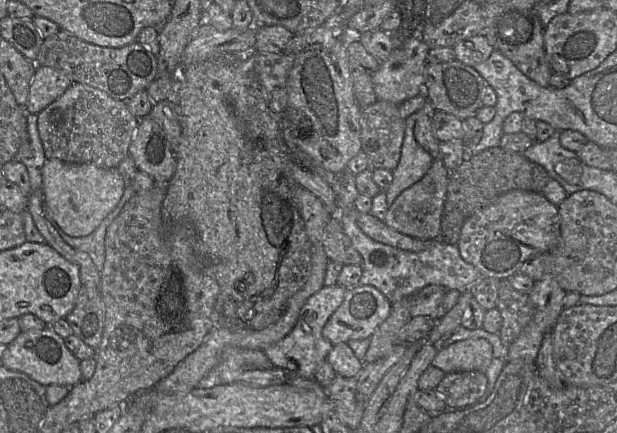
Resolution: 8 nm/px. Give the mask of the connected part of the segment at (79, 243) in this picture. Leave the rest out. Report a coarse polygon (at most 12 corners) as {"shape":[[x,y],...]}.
{"shape":[[132,186],[108,216],[89,235],[68,236],[57,230],[72,248],[86,252],[101,271],[105,261],[105,235],[124,204],[135,194]]}

